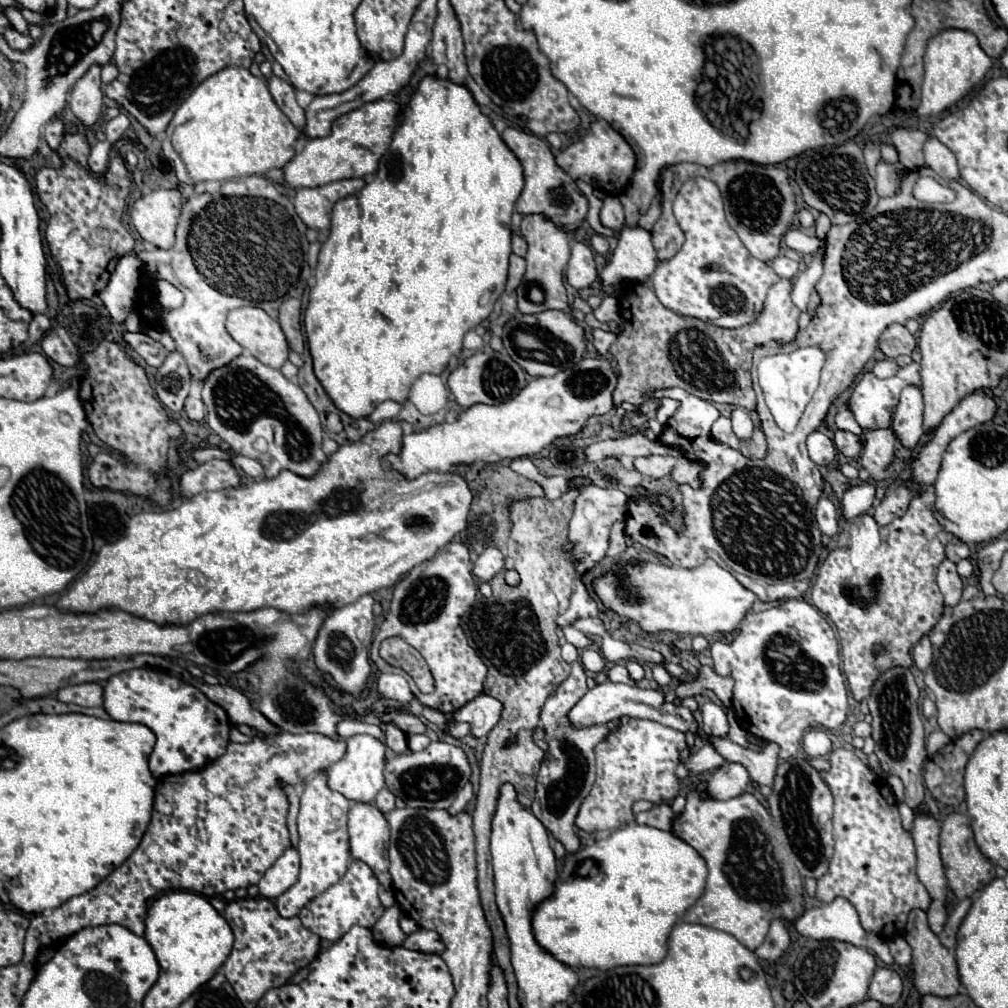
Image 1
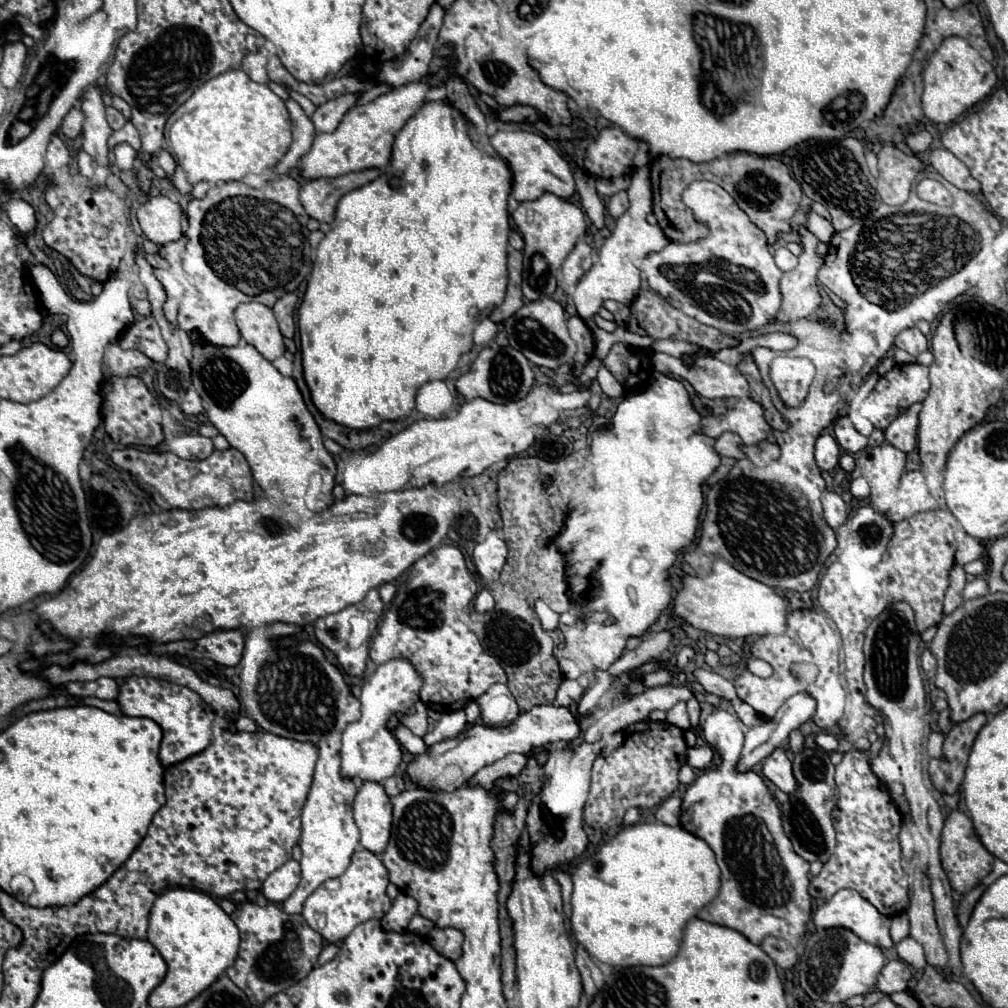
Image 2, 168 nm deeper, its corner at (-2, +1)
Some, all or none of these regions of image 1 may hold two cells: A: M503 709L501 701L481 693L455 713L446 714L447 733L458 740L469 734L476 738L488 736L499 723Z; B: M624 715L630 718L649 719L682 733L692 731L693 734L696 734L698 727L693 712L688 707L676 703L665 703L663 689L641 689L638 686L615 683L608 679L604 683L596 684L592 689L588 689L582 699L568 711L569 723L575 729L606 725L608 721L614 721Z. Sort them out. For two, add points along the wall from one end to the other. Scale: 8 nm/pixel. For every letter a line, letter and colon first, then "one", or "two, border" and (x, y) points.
A: two, border (452, 714), (451, 717), (455, 721), (465, 721), (471, 733)
B: one

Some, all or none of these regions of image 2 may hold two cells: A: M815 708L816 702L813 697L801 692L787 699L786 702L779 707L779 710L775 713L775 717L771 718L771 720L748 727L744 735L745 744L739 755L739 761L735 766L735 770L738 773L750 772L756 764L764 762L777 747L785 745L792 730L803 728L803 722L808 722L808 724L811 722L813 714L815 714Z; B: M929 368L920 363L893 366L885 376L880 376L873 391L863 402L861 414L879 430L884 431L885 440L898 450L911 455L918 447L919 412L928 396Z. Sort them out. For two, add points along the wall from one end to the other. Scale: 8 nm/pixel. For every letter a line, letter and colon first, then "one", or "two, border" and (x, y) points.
A: one
B: two, border (921, 403), (915, 402), (909, 405), (884, 431)

